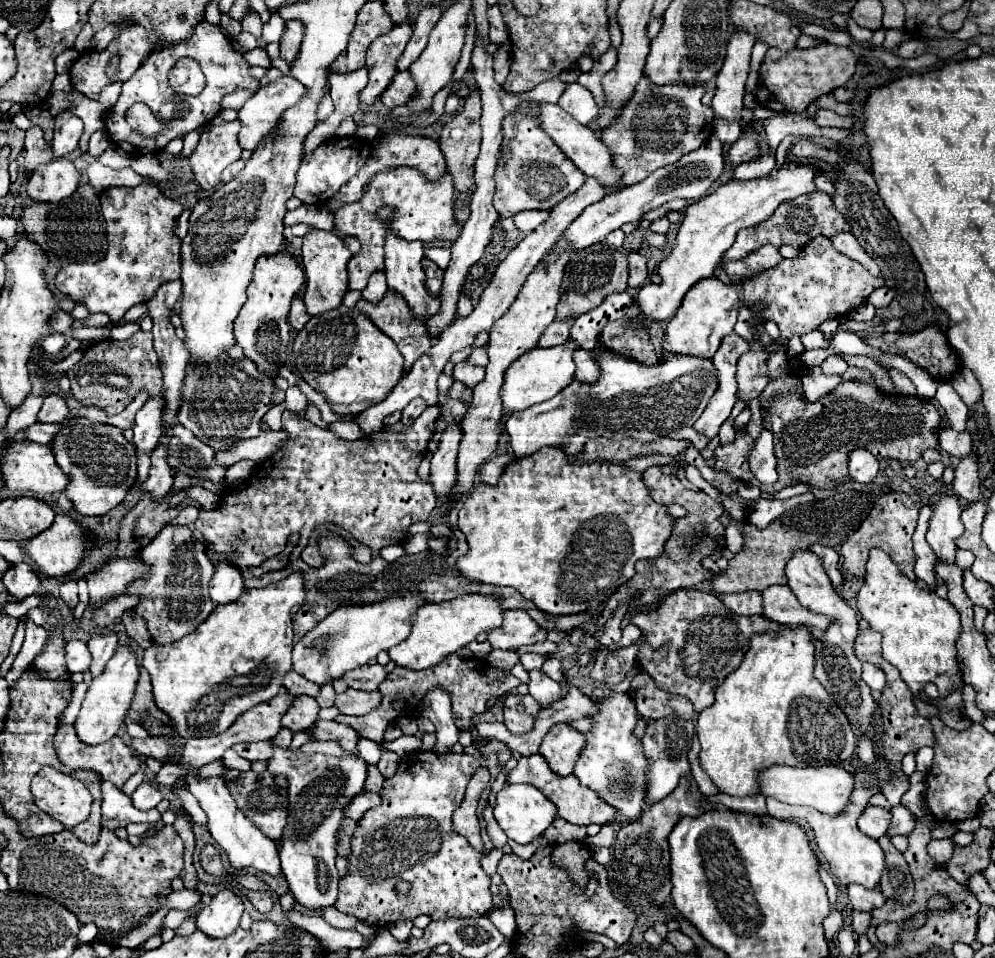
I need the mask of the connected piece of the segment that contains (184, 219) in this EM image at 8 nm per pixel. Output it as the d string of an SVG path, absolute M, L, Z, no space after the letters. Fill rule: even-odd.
M186 209L186 211L182 211L182 213L180 213L180 217L176 219L175 234L180 240L187 235L189 229L189 217L190 211Z

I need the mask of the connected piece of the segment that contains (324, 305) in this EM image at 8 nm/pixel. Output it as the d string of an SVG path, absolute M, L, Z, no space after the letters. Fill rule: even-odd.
M312 229L308 237L302 239L302 263L306 271L306 285L302 299L306 303L306 309L310 315L320 315L330 309L338 309L342 305L342 299L348 291L348 271L346 265L352 257L344 241L334 235L332 231L322 231L322 229Z

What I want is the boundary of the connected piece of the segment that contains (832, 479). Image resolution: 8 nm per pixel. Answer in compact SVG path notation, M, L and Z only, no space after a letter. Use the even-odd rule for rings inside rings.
M844 381L816 403L806 401L804 395L792 391L770 399L768 409L762 411L764 429L774 435L774 455L778 459L778 481L774 485L760 485L748 469L748 451L752 437L744 427L736 431L734 443L720 443L714 449L714 471L728 471L734 479L756 485L760 491L774 493L790 483L808 483L818 489L834 489L846 483L848 453L852 449L870 449L880 459L918 461L926 449L938 447L938 429L942 425L940 413L932 401L920 397L902 397L884 393L878 387L862 381Z

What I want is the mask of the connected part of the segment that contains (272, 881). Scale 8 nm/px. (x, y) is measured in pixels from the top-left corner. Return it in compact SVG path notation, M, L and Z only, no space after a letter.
M248 868L246 871L250 874L257 874L257 876L264 881L268 881L270 889L272 889L272 891L276 891L276 895L278 895L278 897L280 897L280 895L284 895L284 893L288 893L288 885L286 885L286 881L284 881L284 875L282 875L282 873L280 873L280 875L276 875L276 877L272 877L272 875L264 874L253 868Z

